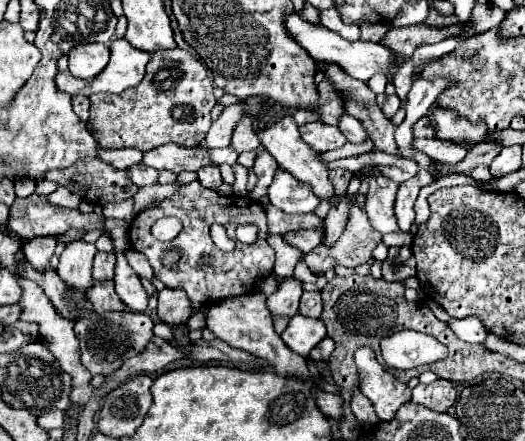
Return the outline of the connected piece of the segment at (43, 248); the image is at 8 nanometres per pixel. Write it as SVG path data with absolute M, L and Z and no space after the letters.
M42 236L42 238L32 238L24 244L24 252L26 258L30 258L30 262L36 266L36 270L46 270L50 256L54 254L54 246L56 246L56 238L54 236Z

